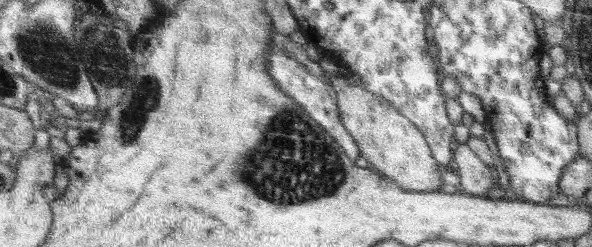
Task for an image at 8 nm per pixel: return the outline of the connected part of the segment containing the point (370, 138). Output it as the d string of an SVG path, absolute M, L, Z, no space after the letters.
M323 72L323 78L325 79L325 82L327 84L330 84L330 87L333 88L334 96L337 97L337 101L339 102L339 106L341 108L340 112L341 115L343 115L343 123L345 124L345 127L347 127L348 131L351 133L351 135L354 137L356 143L358 146L361 146L361 156L369 162L369 166L372 170L375 172L378 172L383 177L389 177L391 180L394 180L402 189L408 190L408 191L417 191L417 192L435 192L438 191L438 188L441 184L443 184L442 179L442 173L444 171L443 167L435 159L435 157L432 155L432 149L430 148L430 145L428 144L427 138L423 135L423 133L408 119L408 117L405 117L403 114L399 112L399 110L393 108L391 104L387 100L383 100L381 96L375 96L375 94L372 94L371 92L368 92L368 89L361 88L359 84L353 83L349 84L349 82L346 82L345 79L347 76L343 75L334 75L330 77L325 77Z

